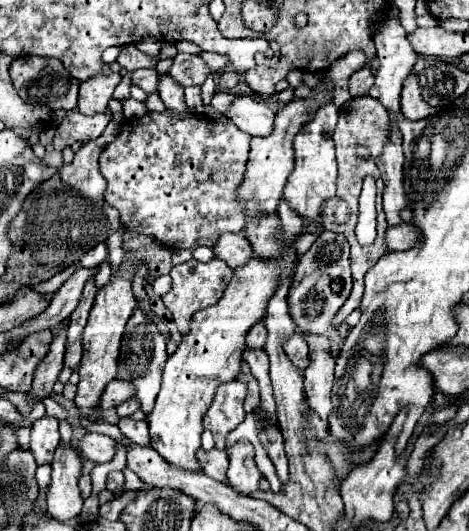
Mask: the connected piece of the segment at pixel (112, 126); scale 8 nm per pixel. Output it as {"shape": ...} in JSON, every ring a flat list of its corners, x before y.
{"shape":[[111,114,111,120,105,128,105,132,97,138,91,140,87,144,83,144,83,148,75,154,71,164,61,166,59,176,61,180,65,180,65,184,71,184,73,188,77,188,83,196,91,198,91,200,99,200,105,192,105,178,99,172,99,154,101,150,119,134,119,126,123,122,123,114]]}

